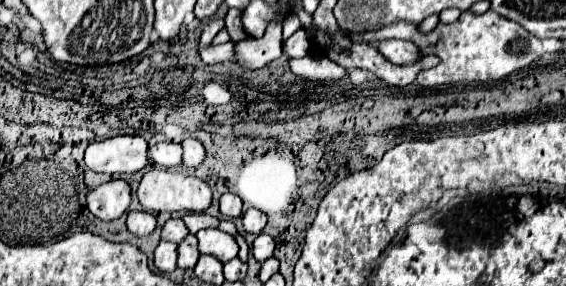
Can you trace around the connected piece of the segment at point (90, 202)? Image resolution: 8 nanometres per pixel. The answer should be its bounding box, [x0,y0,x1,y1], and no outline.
[86,179,130,221]

